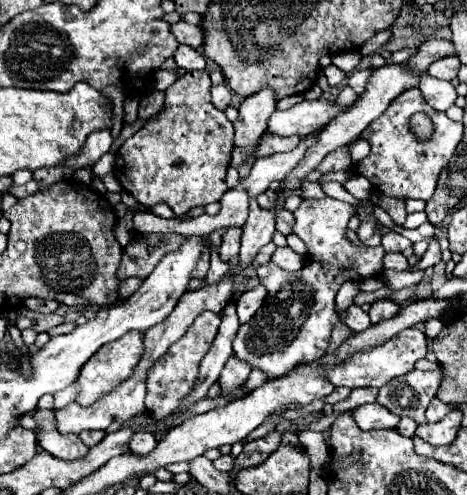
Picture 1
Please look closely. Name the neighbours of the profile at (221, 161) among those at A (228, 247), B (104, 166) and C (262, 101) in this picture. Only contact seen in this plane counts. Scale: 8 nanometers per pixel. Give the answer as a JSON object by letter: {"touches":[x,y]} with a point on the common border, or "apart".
{"A":"apart","B":{"touches":[114,162]},"C":{"touches":[233,134]}}

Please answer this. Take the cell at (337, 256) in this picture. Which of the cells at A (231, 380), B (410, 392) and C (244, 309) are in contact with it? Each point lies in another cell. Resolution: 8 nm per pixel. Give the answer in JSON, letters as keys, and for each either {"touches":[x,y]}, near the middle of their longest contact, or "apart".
{"A":{"touches":[243,361]},"B":"apart","C":{"touches":[260,306]}}

